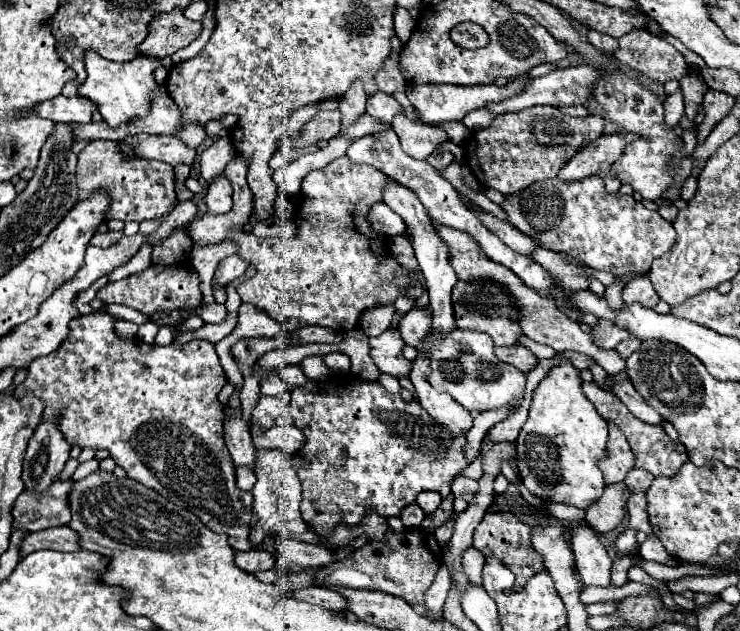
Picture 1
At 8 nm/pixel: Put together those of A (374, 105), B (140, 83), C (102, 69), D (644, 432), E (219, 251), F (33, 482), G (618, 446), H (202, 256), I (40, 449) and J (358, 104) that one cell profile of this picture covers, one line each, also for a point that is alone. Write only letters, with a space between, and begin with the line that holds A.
A
B C
D
E H
F I
G
J

